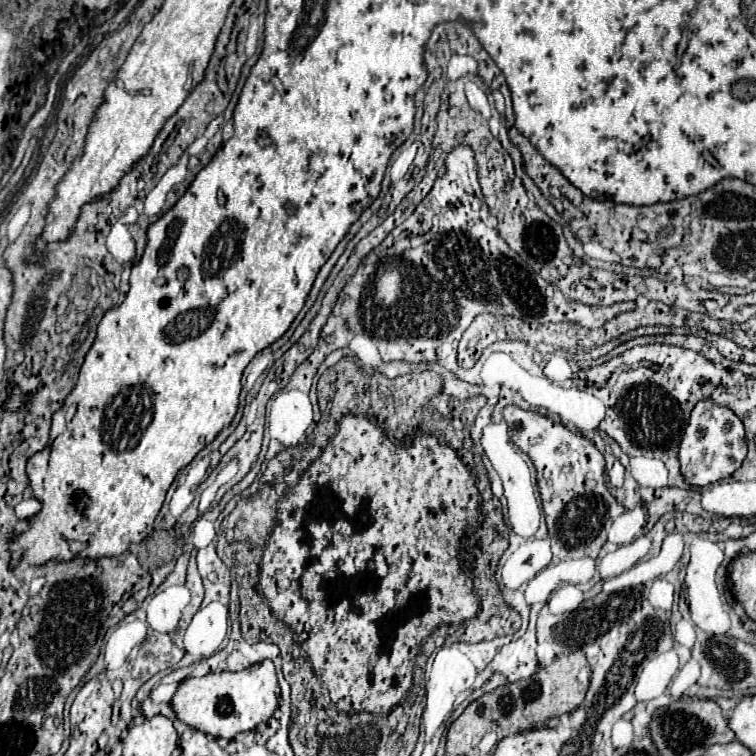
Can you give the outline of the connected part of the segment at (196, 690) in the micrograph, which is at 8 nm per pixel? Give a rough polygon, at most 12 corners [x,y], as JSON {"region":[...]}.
{"region":[[275,666],[187,678],[181,722],[231,740],[273,716]]}

